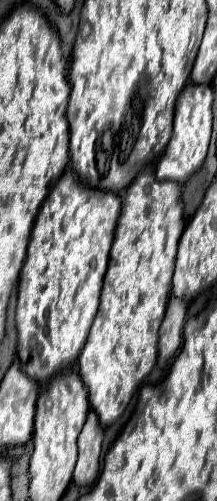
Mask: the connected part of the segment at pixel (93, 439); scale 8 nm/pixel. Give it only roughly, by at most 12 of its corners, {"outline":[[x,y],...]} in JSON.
{"outline":[[91,410],[79,434],[75,484],[99,474],[103,428]]}

